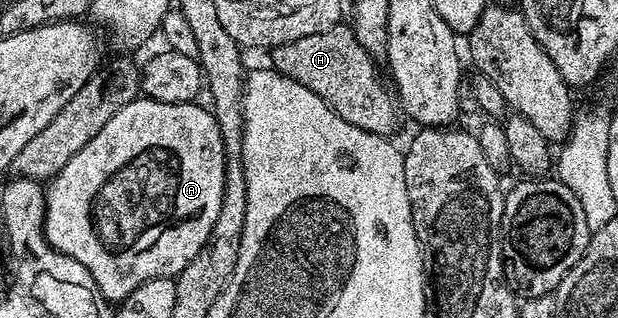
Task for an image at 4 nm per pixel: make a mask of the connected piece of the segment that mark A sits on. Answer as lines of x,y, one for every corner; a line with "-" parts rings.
148,98
131,101
127,106
123,106
123,110
119,110
119,114
115,114
115,118
111,118
111,122
107,122
107,126
103,126
103,130
99,130
99,134
95,134
95,138
91,138
91,142
87,142
87,146
83,146
83,150
79,150
79,154
75,154
75,158
71,158
71,162
67,162
67,166
63,166
63,170
59,170
57,175
48,181
45,193
45,237
47,242
56,252
67,254
71,258
75,258
75,262
87,266
91,278
95,278
101,295
110,302
127,299
139,285
148,280
164,276
176,278
185,269
187,262
191,262
191,258
195,258
195,254
199,254
199,250
203,250
203,246
211,234
211,226
215,226
215,218
219,218
219,210
223,206
225,147
223,138
219,134
217,117
208,107
200,108
199,105
200,103
197,102
168,104

